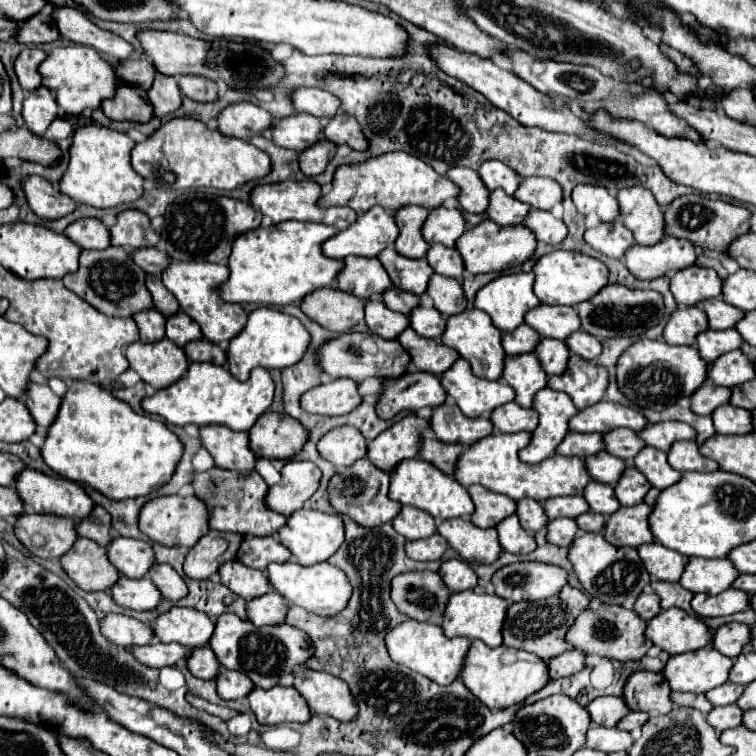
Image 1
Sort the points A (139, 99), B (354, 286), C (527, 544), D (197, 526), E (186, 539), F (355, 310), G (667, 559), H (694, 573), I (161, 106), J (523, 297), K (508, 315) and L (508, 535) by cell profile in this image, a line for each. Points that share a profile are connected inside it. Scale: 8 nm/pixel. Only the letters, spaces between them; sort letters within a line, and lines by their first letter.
A
B
C L
D E
F
G
H
I
J K

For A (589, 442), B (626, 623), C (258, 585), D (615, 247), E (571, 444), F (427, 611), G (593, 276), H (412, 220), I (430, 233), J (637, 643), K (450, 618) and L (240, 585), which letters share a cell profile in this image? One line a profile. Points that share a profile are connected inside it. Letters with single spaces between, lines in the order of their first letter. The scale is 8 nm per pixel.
A E
B J
C L
D
F
G
H
I
K

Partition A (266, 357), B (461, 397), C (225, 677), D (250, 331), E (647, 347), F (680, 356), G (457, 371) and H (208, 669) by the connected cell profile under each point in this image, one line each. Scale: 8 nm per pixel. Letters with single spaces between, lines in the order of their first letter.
A D
B G
C
E F
H

